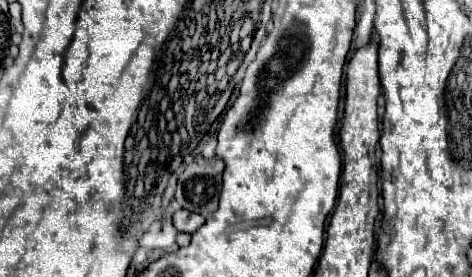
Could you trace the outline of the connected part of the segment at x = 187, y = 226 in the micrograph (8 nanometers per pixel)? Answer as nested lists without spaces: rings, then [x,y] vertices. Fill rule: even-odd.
[[[178,209],[174,213],[174,227],[178,231],[184,231],[184,233],[194,233],[206,219],[198,213],[190,213],[190,211],[184,211],[184,209]]]

